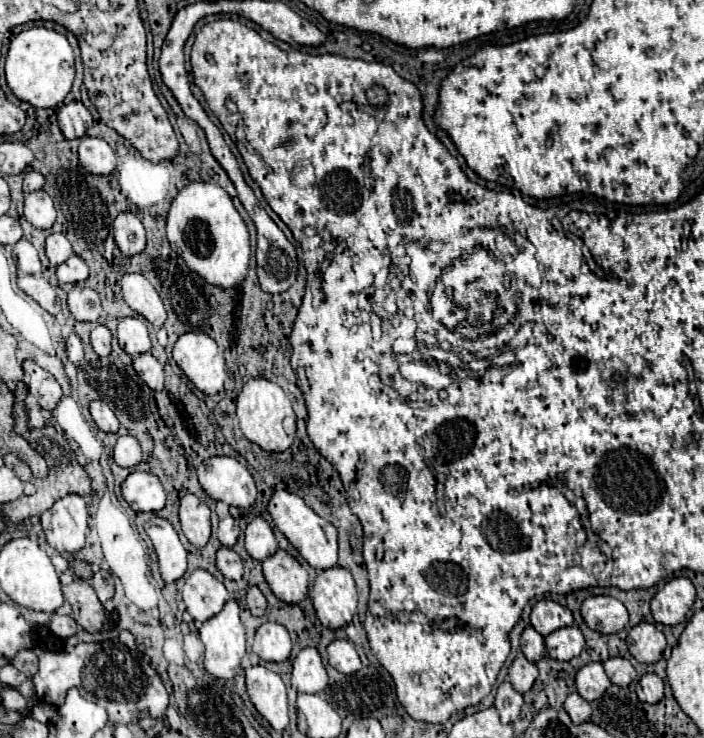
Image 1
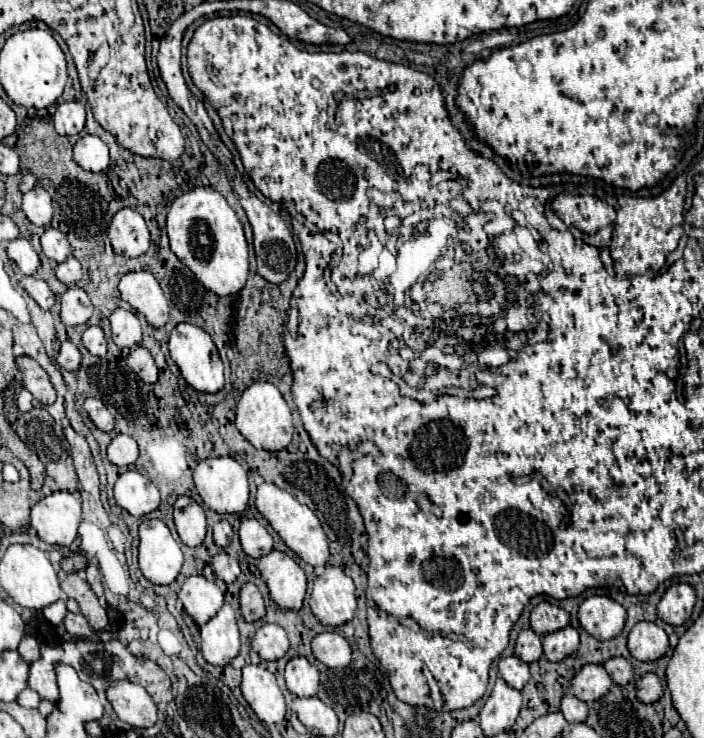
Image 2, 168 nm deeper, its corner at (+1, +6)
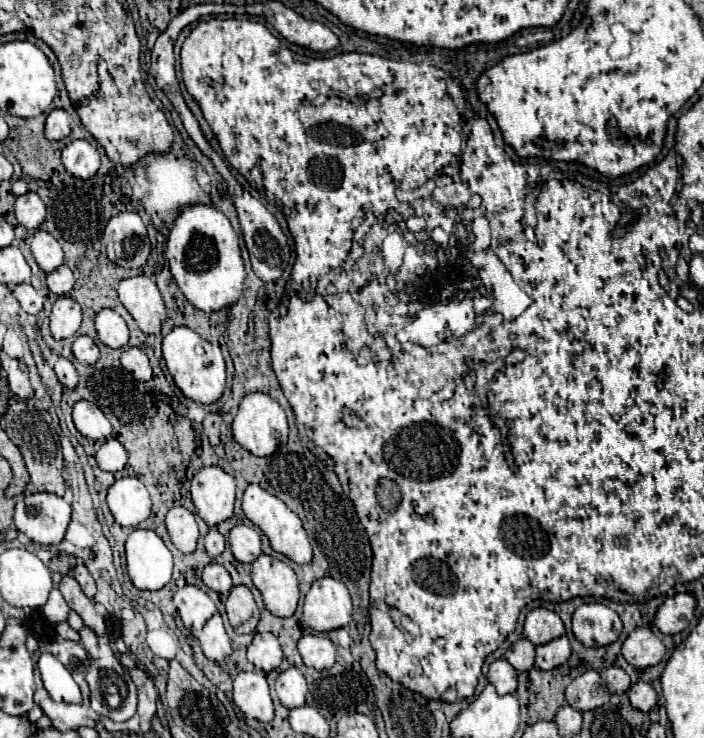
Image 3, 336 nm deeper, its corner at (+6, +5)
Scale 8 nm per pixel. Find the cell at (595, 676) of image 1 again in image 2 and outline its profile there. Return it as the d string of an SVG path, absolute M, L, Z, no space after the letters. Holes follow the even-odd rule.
M587 663L573 677L571 687L573 687L575 697L579 697L581 701L593 701L593 699L599 699L601 695L605 695L605 691L609 691L613 687L613 681L607 675L603 665Z

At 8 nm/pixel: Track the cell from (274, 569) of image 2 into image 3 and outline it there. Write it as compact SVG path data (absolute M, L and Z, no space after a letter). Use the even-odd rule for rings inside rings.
M260 554L256 558L256 562L252 564L252 582L260 590L262 602L264 602L264 606L266 606L268 612L272 612L274 616L280 616L280 618L286 618L286 616L294 614L300 590L298 590L296 572L286 562L276 560L272 556L266 556L266 554Z

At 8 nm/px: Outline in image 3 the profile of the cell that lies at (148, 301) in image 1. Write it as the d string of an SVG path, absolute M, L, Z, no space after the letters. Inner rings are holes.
M134 276L122 280L118 284L118 298L144 334L160 334L166 308L160 290L150 278Z

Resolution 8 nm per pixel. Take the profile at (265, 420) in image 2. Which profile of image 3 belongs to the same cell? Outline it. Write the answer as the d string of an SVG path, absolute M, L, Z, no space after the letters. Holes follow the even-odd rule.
M256 392L242 398L238 414L232 422L232 432L234 440L254 456L272 456L272 452L276 452L276 448L288 440L288 420L276 400L272 400L268 394Z

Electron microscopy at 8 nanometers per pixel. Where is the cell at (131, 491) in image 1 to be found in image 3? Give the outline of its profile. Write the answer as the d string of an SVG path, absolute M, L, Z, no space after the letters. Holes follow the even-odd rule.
M120 478L108 488L106 504L120 526L136 528L150 516L150 496L138 478Z

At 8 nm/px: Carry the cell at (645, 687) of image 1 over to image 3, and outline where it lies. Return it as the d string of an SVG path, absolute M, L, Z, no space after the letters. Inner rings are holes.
M638 680L636 684L630 686L628 698L630 698L630 704L632 704L636 710L642 710L642 712L650 712L650 710L656 706L656 700L658 700L652 684L642 682L642 680Z

